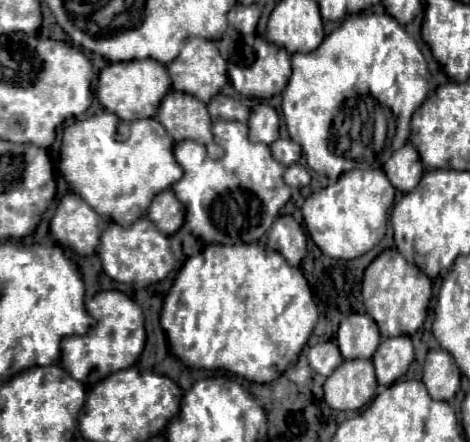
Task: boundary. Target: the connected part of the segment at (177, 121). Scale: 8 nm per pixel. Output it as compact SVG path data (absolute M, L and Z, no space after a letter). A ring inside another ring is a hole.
M169 91L159 107L157 119L165 125L167 133L179 143L193 139L197 143L211 143L211 117L207 107L193 95Z

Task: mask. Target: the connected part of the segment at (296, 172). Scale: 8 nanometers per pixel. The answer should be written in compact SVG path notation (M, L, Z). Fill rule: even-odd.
M293 163L291 167L287 167L283 179L285 179L285 183L301 183L301 185L307 185L311 181L307 169L301 163Z

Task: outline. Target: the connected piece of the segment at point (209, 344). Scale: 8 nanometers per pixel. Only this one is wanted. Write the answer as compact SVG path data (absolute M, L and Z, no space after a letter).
M258 242L231 247L207 245L201 253L189 257L171 291L165 295L161 311L161 326L165 329L171 351L185 365L195 369L225 369L257 383L277 379L287 365L297 361L315 323L317 305L299 267L291 267L277 251L271 251Z

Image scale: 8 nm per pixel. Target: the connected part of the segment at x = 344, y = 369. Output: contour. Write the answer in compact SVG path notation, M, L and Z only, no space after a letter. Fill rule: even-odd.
M369 359L343 361L325 381L325 403L337 411L353 411L375 395L377 379Z

